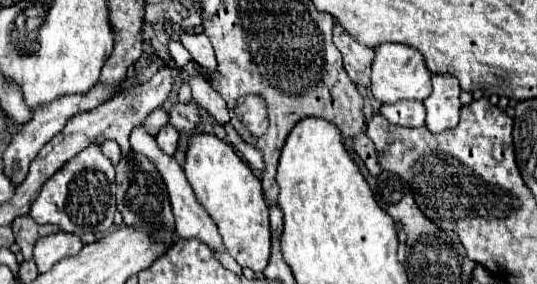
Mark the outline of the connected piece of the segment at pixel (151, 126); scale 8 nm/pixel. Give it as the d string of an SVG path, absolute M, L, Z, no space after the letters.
M159 107L159 109L153 109L153 111L145 117L143 127L145 127L145 131L147 131L149 135L155 135L155 133L159 133L159 129L161 129L165 123L169 123L169 115L167 115L167 111L165 111L163 107Z

